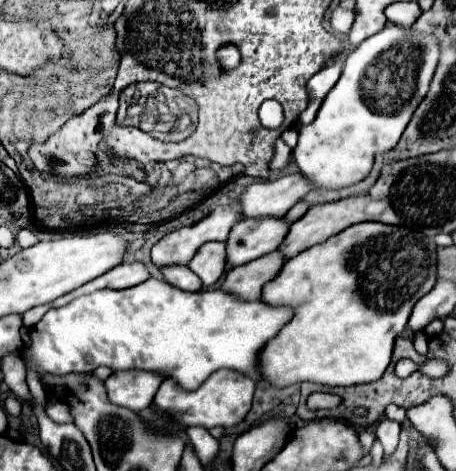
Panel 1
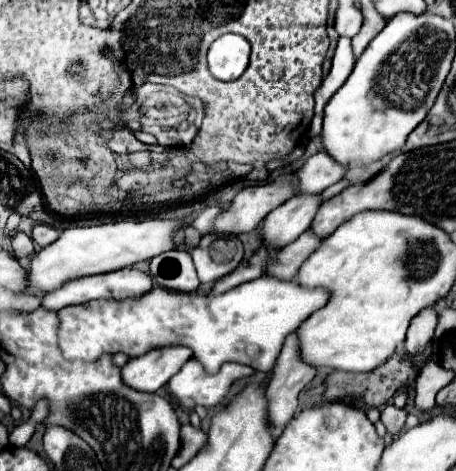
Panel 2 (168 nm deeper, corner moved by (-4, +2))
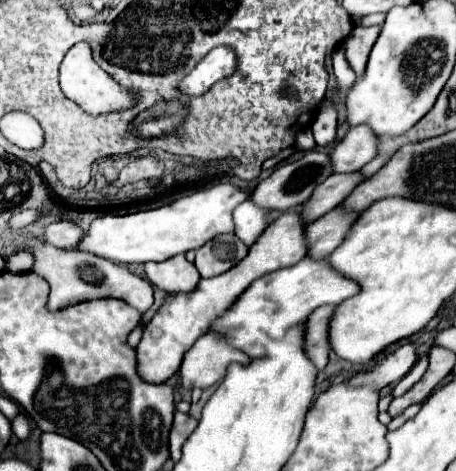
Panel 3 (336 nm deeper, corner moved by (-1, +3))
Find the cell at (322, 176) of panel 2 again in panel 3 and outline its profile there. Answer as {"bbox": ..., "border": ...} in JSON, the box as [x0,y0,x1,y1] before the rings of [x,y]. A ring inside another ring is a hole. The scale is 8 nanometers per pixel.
{"bbox":[331,126,377,172],"border":[[[353,126],[341,142],[335,144],[331,156],[333,172],[357,172],[377,156],[377,136],[369,126]]]}

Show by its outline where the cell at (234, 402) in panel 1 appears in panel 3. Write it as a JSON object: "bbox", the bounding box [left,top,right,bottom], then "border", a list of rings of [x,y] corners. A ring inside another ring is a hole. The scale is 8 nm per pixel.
{"bbox":[181,334,249,390],"border":[[[203,334],[191,350],[185,354],[181,364],[181,384],[187,390],[209,388],[219,382],[231,362],[249,364],[249,356],[239,348],[233,348],[221,334]]]}

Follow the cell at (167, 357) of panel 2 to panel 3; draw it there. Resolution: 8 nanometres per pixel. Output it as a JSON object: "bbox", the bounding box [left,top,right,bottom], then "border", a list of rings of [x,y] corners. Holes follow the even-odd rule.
{"bbox":[137,212,307,382],"border":[[[283,212],[249,248],[247,258],[233,266],[233,270],[201,280],[189,294],[169,294],[159,312],[145,326],[143,338],[137,346],[137,368],[141,372],[141,378],[147,378],[149,382],[165,382],[167,378],[171,378],[179,370],[181,360],[193,346],[193,342],[201,334],[209,332],[211,324],[221,318],[221,314],[225,314],[229,306],[235,304],[235,300],[251,286],[251,282],[303,260],[307,254],[307,242],[305,224],[301,222],[301,218],[301,212]]]}

